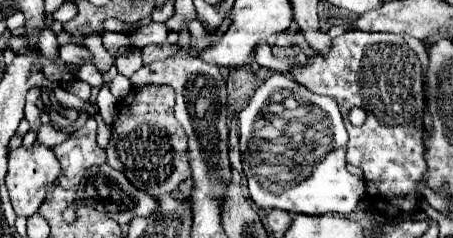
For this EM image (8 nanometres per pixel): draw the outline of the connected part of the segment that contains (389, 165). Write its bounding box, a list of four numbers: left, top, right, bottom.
[253,32,425,218]

